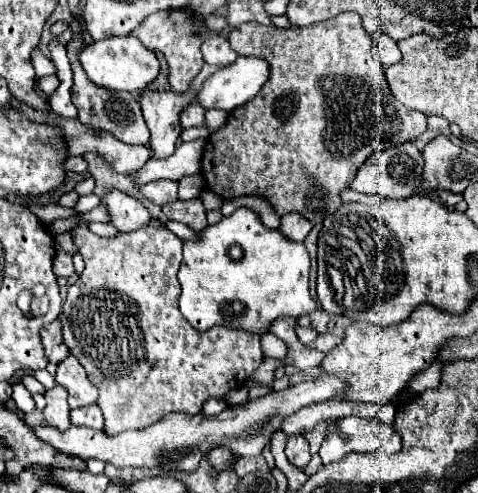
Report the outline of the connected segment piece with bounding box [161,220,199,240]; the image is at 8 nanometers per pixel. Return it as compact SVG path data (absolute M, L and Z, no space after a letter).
M161 220L161 224L163 224L167 230L171 230L177 238L181 238L181 240L197 240L197 238L199 238L199 232L191 230L191 228L189 228L189 226L185 226L183 222L175 222L175 220Z

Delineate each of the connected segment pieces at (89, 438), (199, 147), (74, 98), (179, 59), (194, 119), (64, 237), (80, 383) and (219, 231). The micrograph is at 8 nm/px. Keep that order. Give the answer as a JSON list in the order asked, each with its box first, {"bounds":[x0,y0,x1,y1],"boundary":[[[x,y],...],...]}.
[{"bounds":[33,378,337,472],"boundary":[[[315,378],[311,382],[303,382],[297,386],[289,386],[281,392],[269,392],[257,400],[251,400],[237,408],[227,408],[223,414],[217,416],[189,416],[183,412],[167,414],[157,424],[145,428],[145,430],[125,430],[117,436],[107,436],[105,432],[97,432],[87,426],[69,426],[67,430],[57,430],[53,426],[37,426],[33,428],[33,434],[51,444],[55,450],[63,454],[77,456],[81,460],[97,458],[103,462],[109,462],[117,468],[155,468],[161,466],[163,470],[187,470],[193,472],[199,466],[199,460],[205,458],[205,454],[215,446],[225,446],[233,450],[239,456],[257,456],[261,454],[265,442],[279,430],[279,424],[289,414],[301,410],[303,406],[325,402],[333,398],[333,390],[337,390],[337,382],[329,382],[329,378]]]},{"bounds":[131,139,206,186],"boundary":[[[197,139],[192,142],[184,142],[165,160],[149,160],[143,168],[141,174],[131,174],[133,182],[137,186],[143,186],[145,182],[151,180],[179,180],[183,176],[192,175],[199,172],[199,163],[201,163],[206,140]]]},{"bounds":[67,38,149,144],"boundary":[[[73,38],[67,54],[71,60],[71,68],[73,68],[73,86],[71,86],[71,102],[77,108],[77,120],[89,128],[103,128],[109,134],[113,134],[117,140],[125,142],[125,144],[147,144],[149,142],[149,128],[145,124],[145,118],[141,114],[141,106],[137,100],[137,94],[129,94],[129,92],[111,92],[111,90],[101,90],[97,86],[93,86],[89,82],[89,78],[85,78],[85,72],[81,70],[81,62],[79,62],[79,46],[81,40]]]},{"bounds":[131,10,219,92],"boundary":[[[163,10],[163,12],[155,12],[155,14],[147,16],[137,26],[137,30],[133,30],[131,34],[137,36],[149,50],[163,52],[163,56],[167,60],[167,68],[169,68],[167,80],[169,80],[171,90],[173,92],[185,92],[185,90],[189,90],[193,78],[203,68],[203,58],[201,58],[199,46],[203,44],[203,40],[207,36],[215,36],[219,32],[203,28],[189,10]]]},{"bounds":[179,102,205,128],"boundary":[[[193,102],[187,108],[183,108],[179,122],[181,122],[181,128],[191,128],[191,126],[203,126],[203,118],[205,118],[205,108]]]},{"bounds":[55,226,77,254],"boundary":[[[73,226],[71,230],[67,230],[67,232],[63,232],[63,234],[59,234],[57,236],[57,240],[55,240],[55,248],[57,250],[61,250],[61,252],[65,252],[65,254],[77,254],[77,246],[75,246],[75,242],[73,242],[73,230],[75,230],[77,226]]]},{"bounds":[55,354,97,408],"boundary":[[[69,354],[61,364],[57,364],[55,380],[67,388],[71,408],[91,406],[97,402],[97,388],[87,380],[83,366],[73,354]]]},{"bounds":[177,210,317,336],"boundary":[[[237,210],[233,216],[223,218],[219,224],[201,232],[197,242],[183,242],[183,262],[177,278],[181,282],[181,314],[199,332],[213,326],[225,326],[261,336],[269,332],[277,318],[281,318],[277,314],[295,312],[297,318],[301,318],[317,310],[317,302],[309,294],[309,254],[305,246],[289,242],[279,230],[265,230],[265,226],[253,218],[253,210]]]}]

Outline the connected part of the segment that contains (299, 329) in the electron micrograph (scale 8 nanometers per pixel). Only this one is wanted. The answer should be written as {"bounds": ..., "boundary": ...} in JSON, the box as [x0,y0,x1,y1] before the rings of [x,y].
{"bounds":[295,326,317,346],"boundary":[[[295,326],[295,334],[297,334],[297,338],[299,338],[299,342],[301,344],[305,344],[305,346],[309,346],[313,340],[315,340],[315,336],[317,336],[317,332],[313,330],[313,328],[303,328],[303,326]]]}

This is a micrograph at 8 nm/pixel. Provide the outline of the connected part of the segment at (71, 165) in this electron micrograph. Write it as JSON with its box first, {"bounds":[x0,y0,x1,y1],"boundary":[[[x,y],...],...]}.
{"bounds":[65,156,87,174],"boundary":[[[71,156],[69,162],[65,162],[65,168],[69,172],[77,172],[77,174],[83,174],[87,170],[87,160],[83,156]]]}

